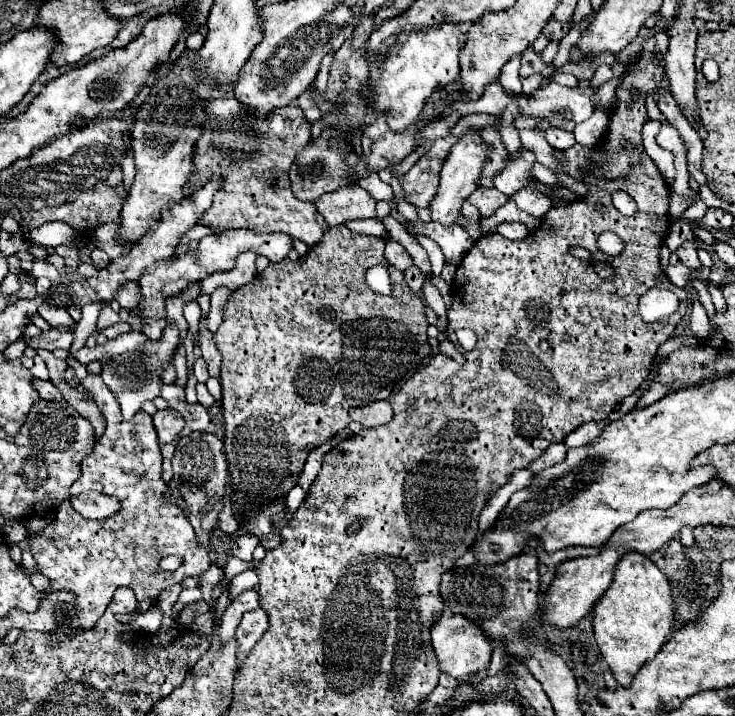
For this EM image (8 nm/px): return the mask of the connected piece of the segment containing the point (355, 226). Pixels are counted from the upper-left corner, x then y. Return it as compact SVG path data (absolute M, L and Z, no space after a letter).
M356 219L345 223L348 229L357 233L383 237L387 234L384 225L376 219Z

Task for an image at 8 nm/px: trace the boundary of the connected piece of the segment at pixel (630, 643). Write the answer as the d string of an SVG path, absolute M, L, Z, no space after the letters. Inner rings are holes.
M639 551L625 553L617 563L609 589L593 607L593 635L619 685L627 687L639 667L657 655L665 637L673 633L673 623L675 603L665 573Z

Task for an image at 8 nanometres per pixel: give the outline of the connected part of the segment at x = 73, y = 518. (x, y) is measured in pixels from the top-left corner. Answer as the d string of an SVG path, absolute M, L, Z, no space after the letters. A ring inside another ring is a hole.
M87 375L83 387L93 395L105 415L107 429L95 441L93 451L83 459L81 477L71 485L71 495L99 491L117 497L123 509L109 519L91 521L81 517L69 501L65 501L59 505L53 523L27 537L35 557L35 569L51 583L49 591L69 591L77 597L77 615L69 615L67 621L67 627L73 631L93 629L117 587L133 589L139 601L139 613L145 613L163 589L211 567L209 553L205 547L197 545L195 531L183 517L183 511L163 497L167 483L161 479L163 457L159 453L153 419L137 411L131 421L125 421L117 397L101 381L101 375ZM167 555L183 557L183 565L173 573L159 567L159 561Z

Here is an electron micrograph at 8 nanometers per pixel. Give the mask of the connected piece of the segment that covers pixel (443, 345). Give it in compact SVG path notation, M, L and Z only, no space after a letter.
M445 339L440 342L439 350L441 353L453 358L457 363L465 363L465 357L463 357L463 353L457 349L457 347L449 341L449 339Z

